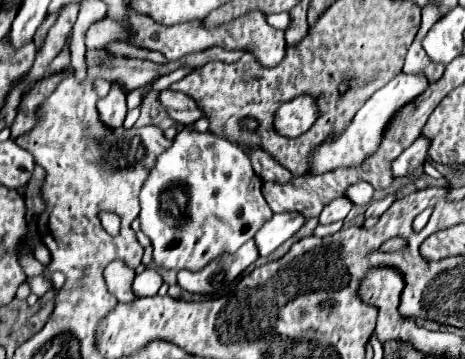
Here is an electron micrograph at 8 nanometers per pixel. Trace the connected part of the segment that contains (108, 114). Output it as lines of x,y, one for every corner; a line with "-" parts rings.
118,81
110,83
110,91
106,97
98,99
98,111
100,111
100,119
108,125
108,127
118,127
124,123
126,117
126,87

